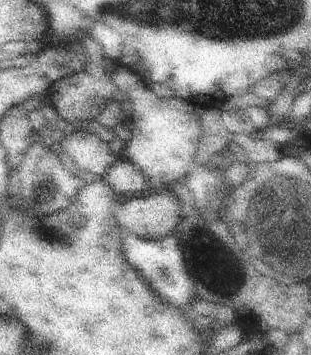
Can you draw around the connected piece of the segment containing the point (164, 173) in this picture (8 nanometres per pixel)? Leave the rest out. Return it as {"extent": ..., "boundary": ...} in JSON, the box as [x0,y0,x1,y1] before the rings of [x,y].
{"extent":[113,65,203,186],"boundary":[[[115,65],[113,82],[124,90],[133,105],[133,114],[127,119],[132,136],[126,142],[123,153],[143,171],[146,179],[157,186],[174,184],[186,179],[195,164],[199,143],[203,134],[200,114],[193,105],[180,97],[159,97],[140,74],[126,66]]]}

